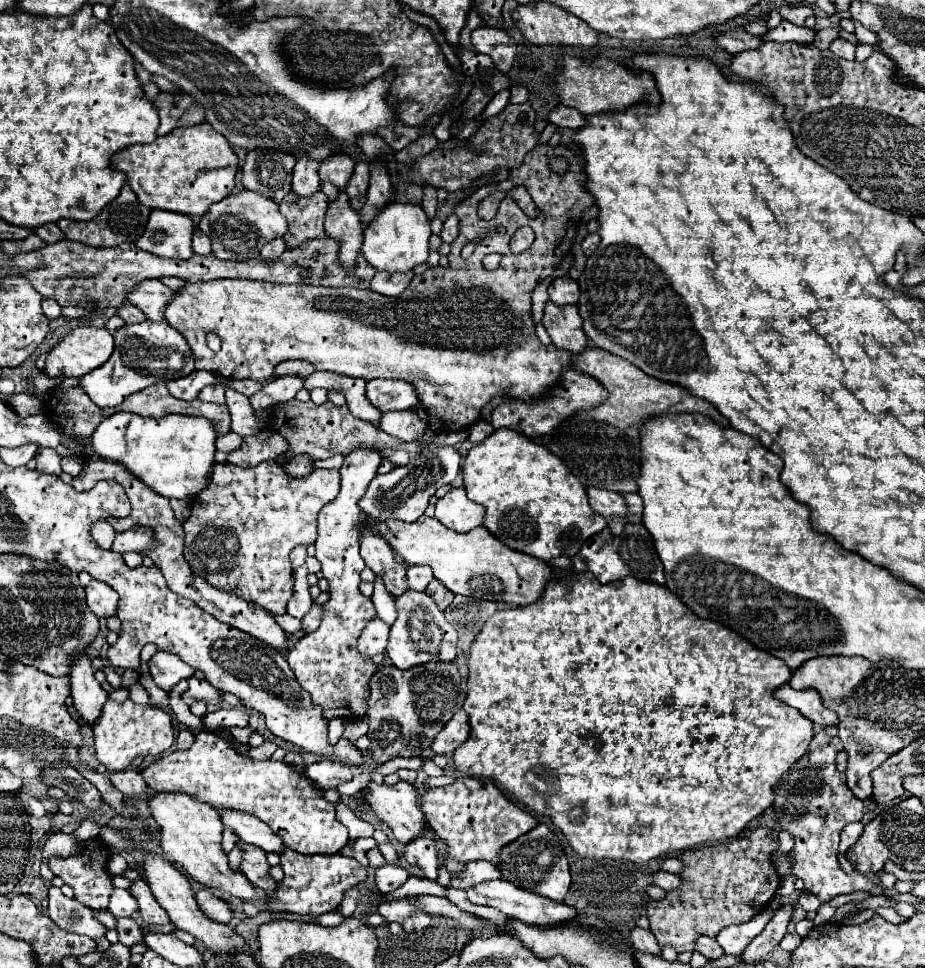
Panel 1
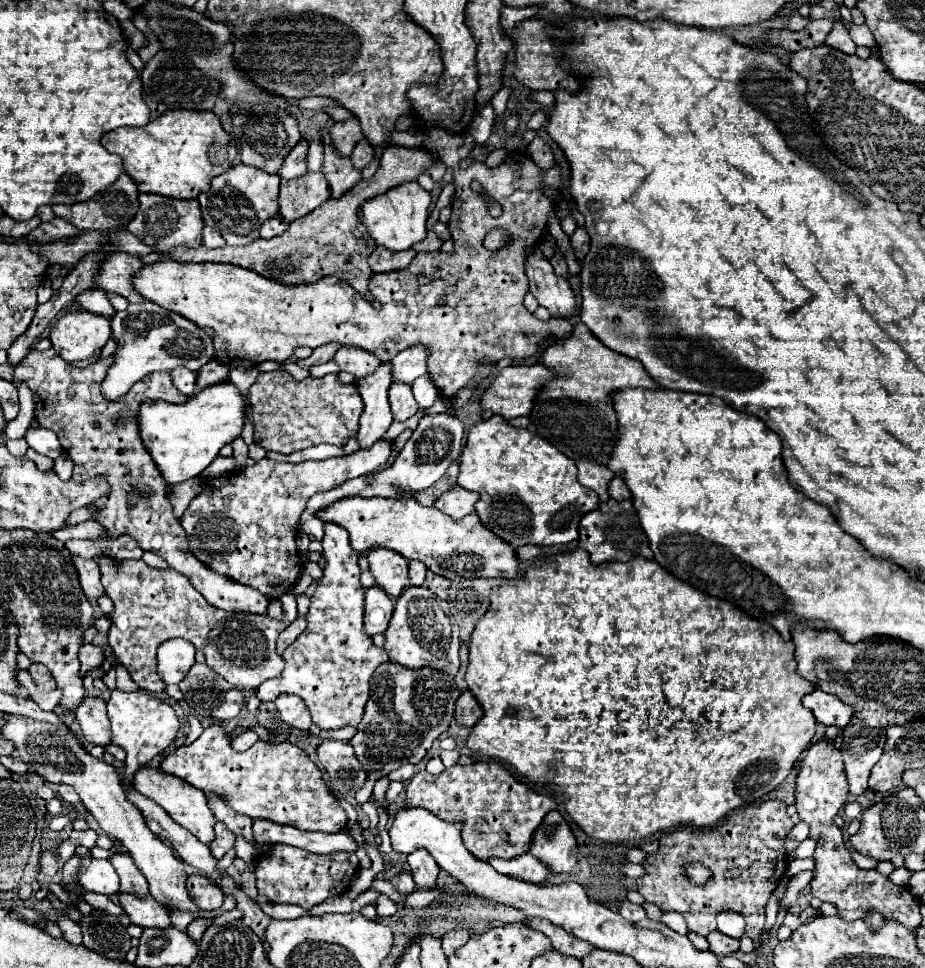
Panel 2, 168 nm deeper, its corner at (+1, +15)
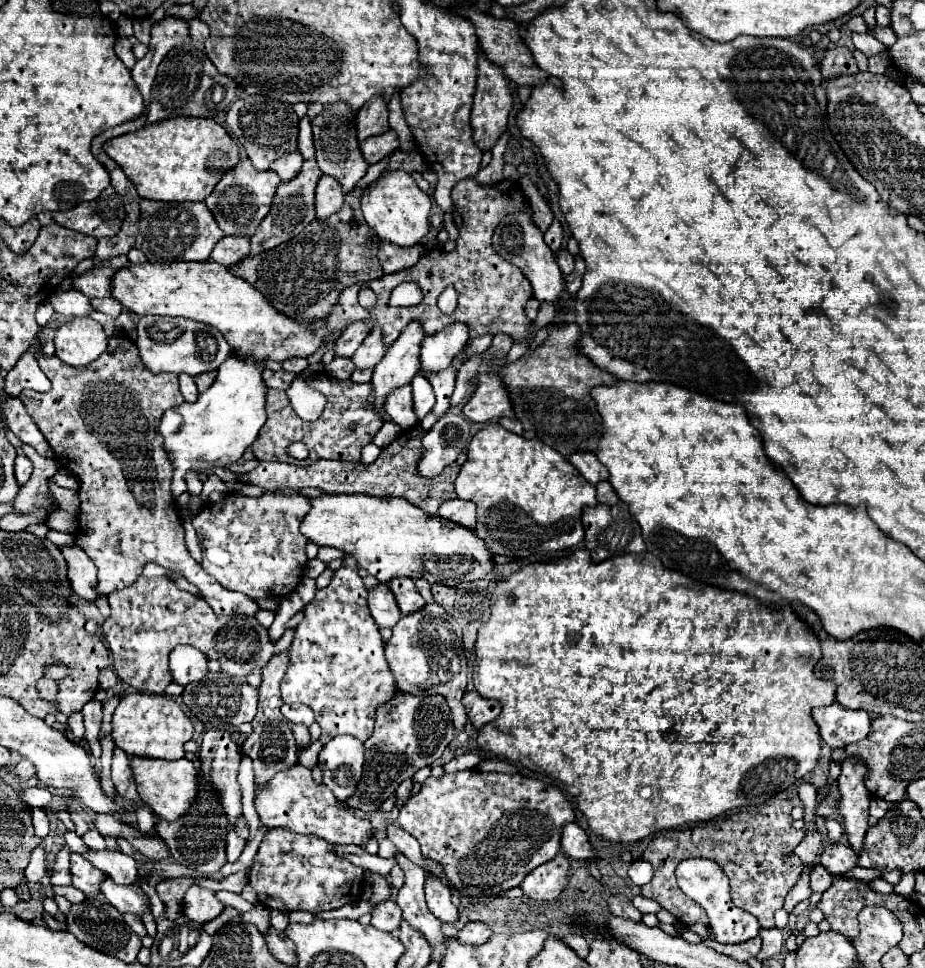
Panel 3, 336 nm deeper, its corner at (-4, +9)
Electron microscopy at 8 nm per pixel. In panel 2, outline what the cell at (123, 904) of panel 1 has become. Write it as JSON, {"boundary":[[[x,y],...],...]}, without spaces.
{"boundary":[[[77,848],[75,854],[81,858],[79,866],[79,884],[97,894],[117,894],[119,892],[119,880],[117,872],[109,864],[109,860],[95,860],[87,848]]]}

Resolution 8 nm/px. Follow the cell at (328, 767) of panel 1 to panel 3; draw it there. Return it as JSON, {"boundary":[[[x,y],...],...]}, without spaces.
{"boundary":[[[336,736],[320,750],[318,764],[324,770],[324,784],[338,800],[348,800],[362,778],[364,746],[356,738]]]}

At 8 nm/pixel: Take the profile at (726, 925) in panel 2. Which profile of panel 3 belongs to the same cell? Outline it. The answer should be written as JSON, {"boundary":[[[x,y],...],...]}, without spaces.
{"boundary":[[[688,858],[682,864],[678,864],[676,878],[678,878],[678,886],[682,888],[682,892],[706,910],[706,914],[710,918],[710,926],[712,926],[718,942],[740,944],[740,942],[746,942],[746,940],[752,940],[758,936],[758,930],[760,930],[758,920],[752,914],[748,914],[732,904],[730,892],[728,892],[728,877],[716,862],[706,860],[706,858]]]}

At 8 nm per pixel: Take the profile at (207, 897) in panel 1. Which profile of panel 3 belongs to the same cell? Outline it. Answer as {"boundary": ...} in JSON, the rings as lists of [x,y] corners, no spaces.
{"boundary":[[[190,886],[182,902],[184,902],[184,914],[198,924],[214,920],[224,910],[224,904],[216,898],[216,894],[202,886]]]}

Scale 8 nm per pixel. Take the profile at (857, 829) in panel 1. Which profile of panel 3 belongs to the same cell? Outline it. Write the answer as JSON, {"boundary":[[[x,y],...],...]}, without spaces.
{"boundary":[[[832,818],[826,820],[826,830],[828,830],[828,840],[830,840],[830,842],[840,842],[840,840],[844,838],[844,828],[842,828],[842,824],[836,822],[836,820],[832,820]]]}

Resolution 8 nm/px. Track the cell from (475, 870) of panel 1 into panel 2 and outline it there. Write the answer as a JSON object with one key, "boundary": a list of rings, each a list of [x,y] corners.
{"boundary":[[[523,854],[513,860],[495,858],[491,860],[491,866],[505,876],[513,876],[517,880],[525,880],[531,884],[545,884],[547,878],[551,876],[551,870],[541,860],[533,858],[531,854]]]}

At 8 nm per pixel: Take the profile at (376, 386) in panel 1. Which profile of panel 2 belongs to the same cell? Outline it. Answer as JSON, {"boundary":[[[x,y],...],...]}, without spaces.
{"boundary":[[[421,344],[399,352],[393,358],[395,382],[411,384],[415,378],[425,376],[427,374],[427,356],[429,356],[429,352],[425,352],[425,348],[421,348]]]}

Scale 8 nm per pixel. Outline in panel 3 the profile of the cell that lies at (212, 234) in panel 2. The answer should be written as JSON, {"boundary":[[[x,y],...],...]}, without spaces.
{"boundary":[[[224,236],[212,250],[210,260],[222,266],[230,266],[230,262],[240,262],[250,252],[248,238],[238,236]]]}

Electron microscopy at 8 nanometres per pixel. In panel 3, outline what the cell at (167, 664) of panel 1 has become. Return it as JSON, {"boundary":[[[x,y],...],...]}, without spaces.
{"boundary":[[[186,644],[176,646],[170,652],[170,672],[172,672],[172,680],[178,682],[180,686],[198,682],[208,672],[206,654],[202,654],[194,646],[186,646]]]}

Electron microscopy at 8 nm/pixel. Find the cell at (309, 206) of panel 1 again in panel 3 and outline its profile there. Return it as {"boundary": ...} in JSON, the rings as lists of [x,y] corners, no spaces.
{"boundary":[[[322,176],[316,184],[316,218],[328,218],[342,208],[344,192],[330,176]]]}

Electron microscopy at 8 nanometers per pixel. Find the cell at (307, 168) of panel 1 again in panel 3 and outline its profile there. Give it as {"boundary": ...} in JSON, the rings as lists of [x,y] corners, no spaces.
{"boundary":[[[294,152],[294,154],[286,154],[286,158],[278,158],[278,162],[274,162],[274,166],[270,166],[284,182],[292,180],[298,176],[300,168],[304,164],[304,158],[300,152]]]}

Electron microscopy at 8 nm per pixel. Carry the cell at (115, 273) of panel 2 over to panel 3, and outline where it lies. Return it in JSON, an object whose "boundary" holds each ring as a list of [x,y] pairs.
{"boundary":[[[116,256],[112,260],[106,260],[102,264],[98,264],[96,268],[84,272],[82,276],[74,278],[72,284],[76,290],[80,290],[82,294],[86,294],[88,298],[106,298],[112,296],[112,286],[110,286],[110,278],[114,278],[114,272],[124,268],[128,264],[126,256]]]}

